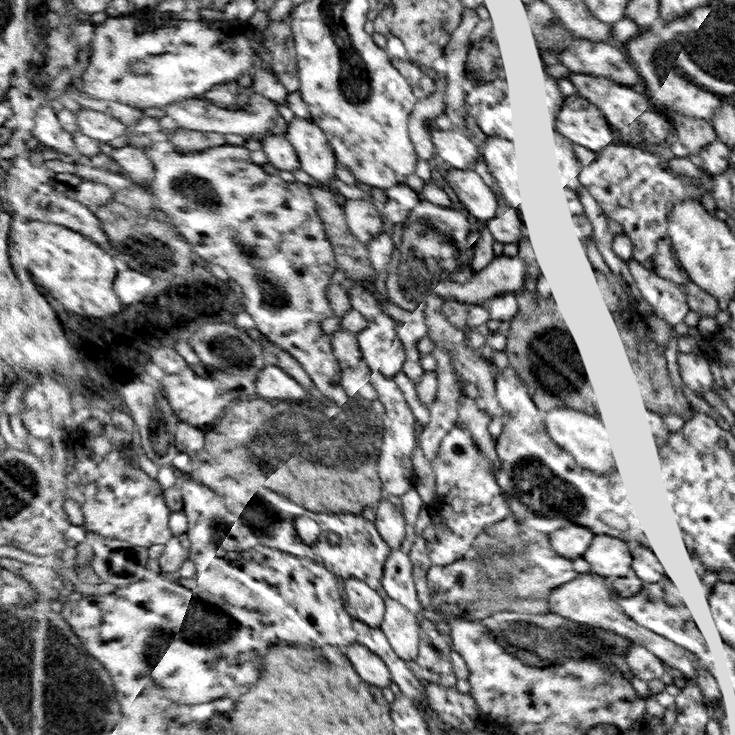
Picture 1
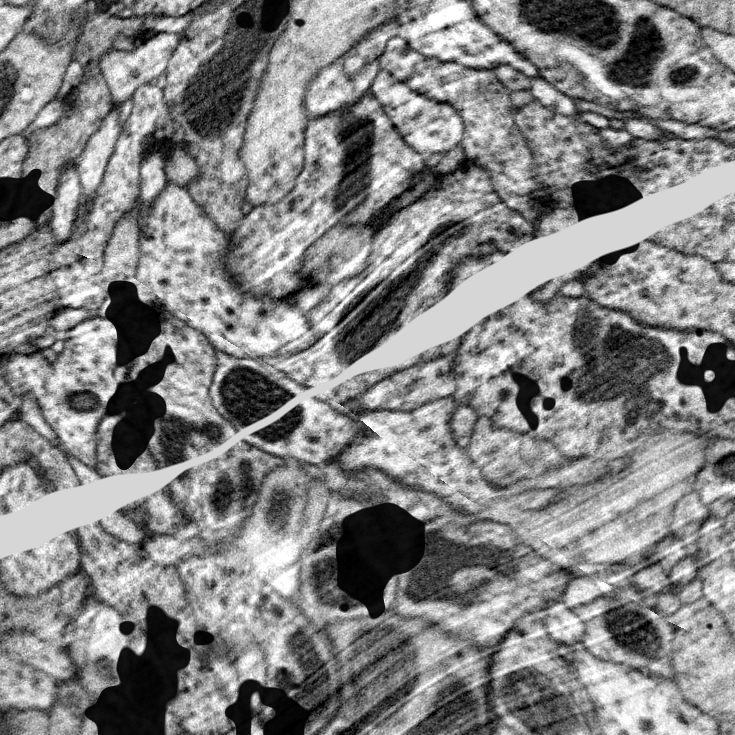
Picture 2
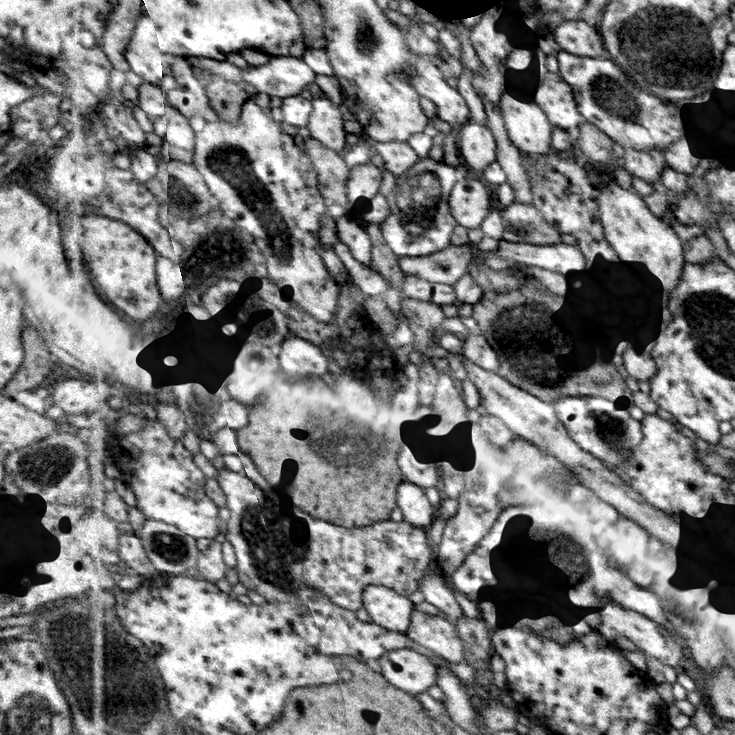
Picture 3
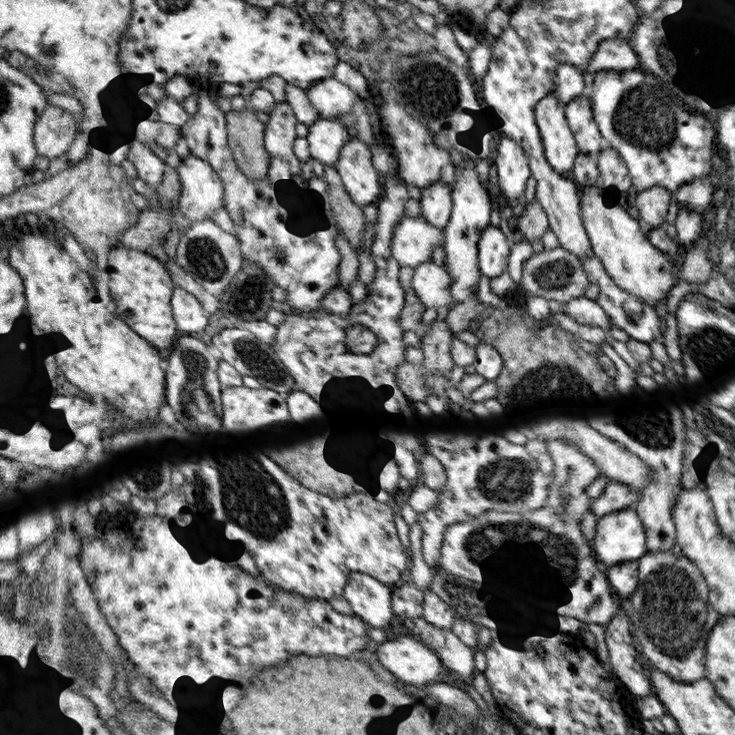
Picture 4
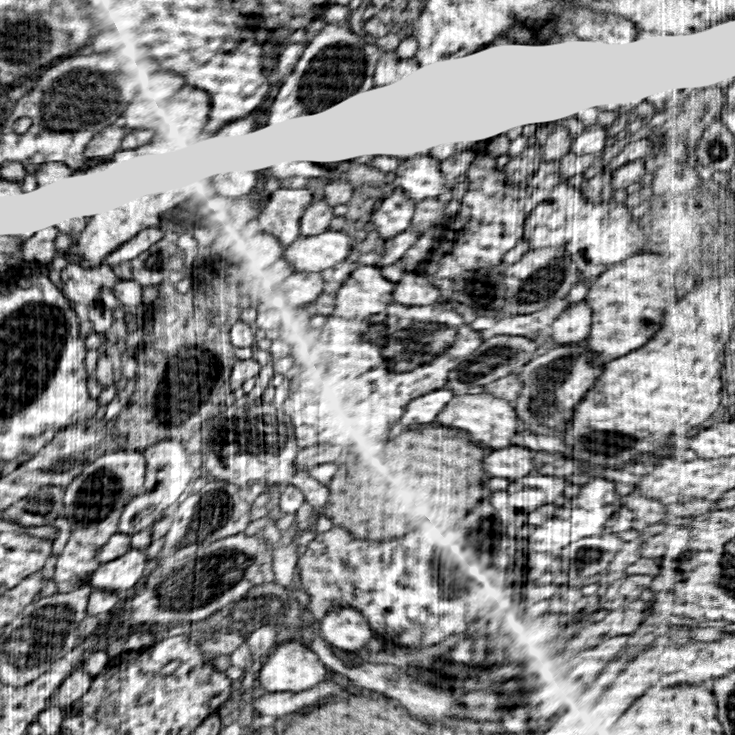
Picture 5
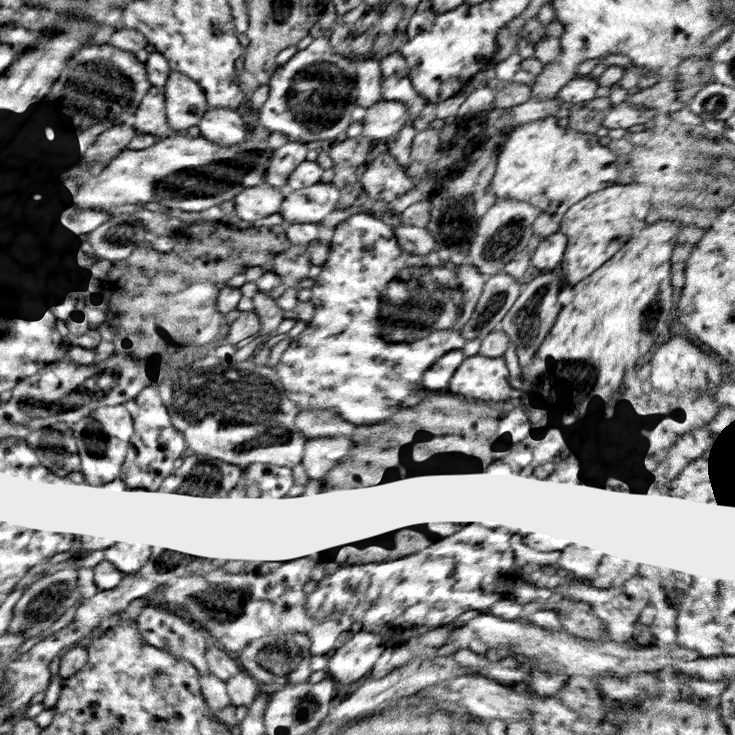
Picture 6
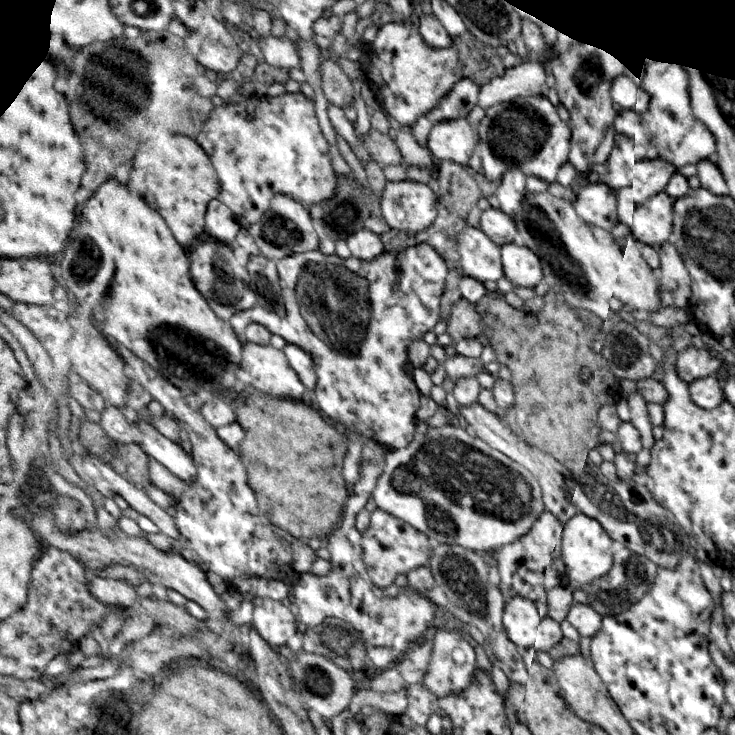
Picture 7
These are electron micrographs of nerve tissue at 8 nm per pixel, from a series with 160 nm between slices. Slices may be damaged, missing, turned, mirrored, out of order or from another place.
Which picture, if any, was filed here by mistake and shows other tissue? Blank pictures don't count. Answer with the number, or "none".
2

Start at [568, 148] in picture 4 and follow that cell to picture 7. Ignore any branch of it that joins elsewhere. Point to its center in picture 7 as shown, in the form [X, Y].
[642, 180]

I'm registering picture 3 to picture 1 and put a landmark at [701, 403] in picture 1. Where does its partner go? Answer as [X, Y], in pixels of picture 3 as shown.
[649, 402]

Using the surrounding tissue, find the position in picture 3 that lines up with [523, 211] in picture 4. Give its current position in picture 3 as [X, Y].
[499, 171]

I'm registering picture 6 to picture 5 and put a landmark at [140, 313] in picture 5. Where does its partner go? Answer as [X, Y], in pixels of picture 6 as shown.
[111, 279]

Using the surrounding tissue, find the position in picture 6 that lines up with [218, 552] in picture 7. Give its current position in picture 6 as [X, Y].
[437, 599]

